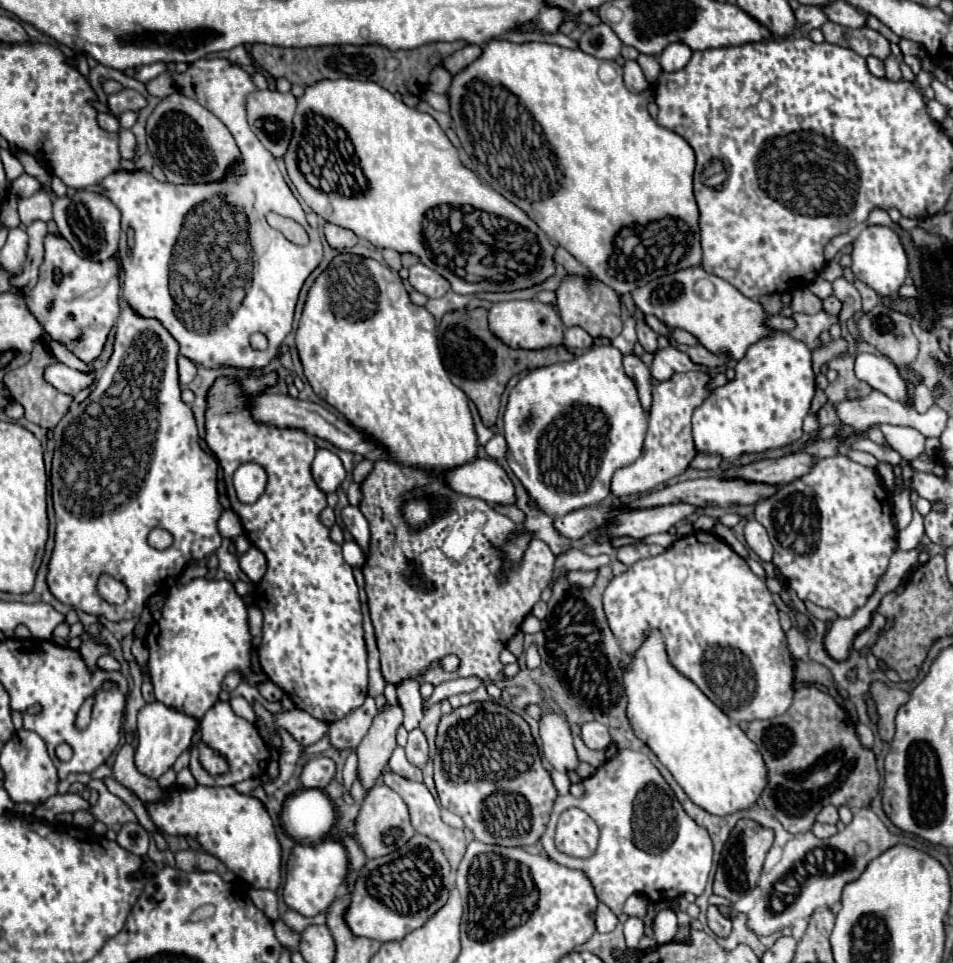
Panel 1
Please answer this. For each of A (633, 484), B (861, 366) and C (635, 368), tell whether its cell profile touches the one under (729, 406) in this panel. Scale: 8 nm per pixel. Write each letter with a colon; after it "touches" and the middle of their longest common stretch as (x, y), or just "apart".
A: touches (691, 420)
B: apart
C: apart

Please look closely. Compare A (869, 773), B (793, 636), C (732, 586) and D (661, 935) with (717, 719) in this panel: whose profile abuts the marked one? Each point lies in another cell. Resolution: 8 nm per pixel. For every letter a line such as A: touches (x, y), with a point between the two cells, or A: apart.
A: touches (761, 759)
B: apart
C: touches (684, 675)
D: apart

